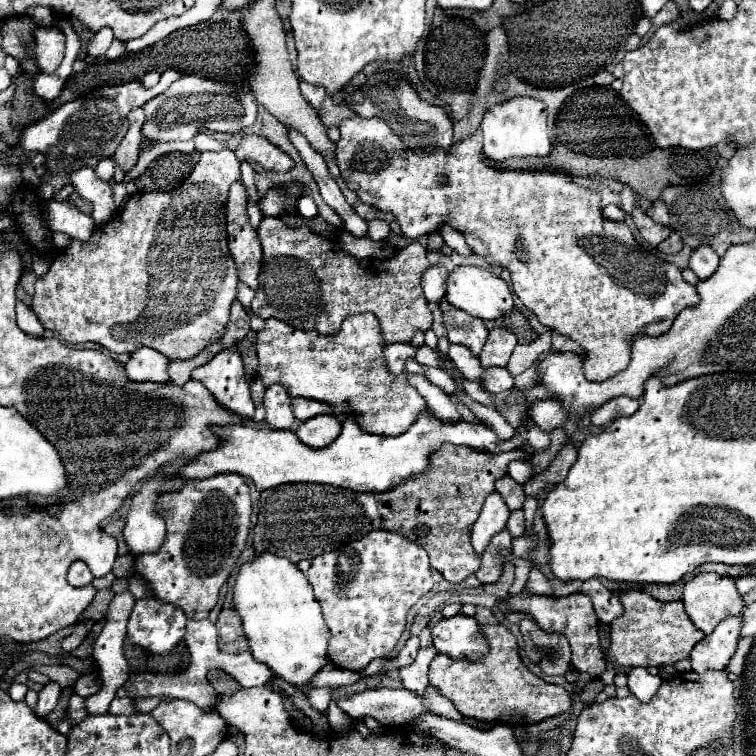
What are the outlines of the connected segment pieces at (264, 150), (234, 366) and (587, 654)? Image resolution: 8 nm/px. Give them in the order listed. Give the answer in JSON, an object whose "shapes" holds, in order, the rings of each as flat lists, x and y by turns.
{"shapes":[[[244,134,234,154,238,160,256,162,262,170,268,172,290,172,294,168,294,160,260,134]],[[234,350,218,352,208,364,192,372,194,380,200,380,210,394,228,410,242,418,254,416,254,400,250,396,250,382,246,380,242,356]],[[522,590,520,594,506,594,498,602,510,606,516,612,530,614,538,622,538,626,542,630,546,630,546,632,564,634,568,638,570,646,572,646,572,664,574,664,576,670,588,672,590,676,598,678,602,674,602,670,606,668,604,654,600,650,600,623,598,618,596,618,596,614,594,614,592,600,586,594,570,594,566,598,554,598,554,596,540,596,540,594,532,594,528,590]]]}

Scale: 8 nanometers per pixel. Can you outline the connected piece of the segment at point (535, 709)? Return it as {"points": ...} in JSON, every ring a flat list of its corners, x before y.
{"points":[[482,626,482,632,488,636,490,642,490,652,486,660,448,660,448,656,436,654,430,664,430,684,436,686,446,698,450,698,456,710,460,710,468,718,520,726,536,724,544,718,558,716,570,710,572,698,562,686,544,682,522,664,516,638,506,626]]}

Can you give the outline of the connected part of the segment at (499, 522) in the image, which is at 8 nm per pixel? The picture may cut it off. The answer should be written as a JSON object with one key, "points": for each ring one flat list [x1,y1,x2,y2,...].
{"points":[[492,492,486,498,482,512,471,530,471,543,478,556,484,554,494,534,506,528,506,522,508,522,508,506,504,504,498,492]]}

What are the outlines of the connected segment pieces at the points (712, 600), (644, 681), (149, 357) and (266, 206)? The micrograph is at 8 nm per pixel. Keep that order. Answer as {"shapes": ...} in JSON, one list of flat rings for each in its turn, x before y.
{"shapes":[[[716,572,698,574,686,580,682,600,690,620,704,634,710,634,726,616,742,614,744,608,734,580]],[[632,668,628,672,628,688,642,702,648,702,656,694,660,684,662,684,662,678,648,674,646,668]],[[140,348,130,354,130,360,126,362,126,374,130,380,136,380,136,382,144,382,144,380,168,382,166,364,168,364,168,358,158,350]],[[272,188,270,192,266,192,266,196,260,202,262,214,282,216,282,214,286,214,284,208,286,208,286,192,282,188]]]}

